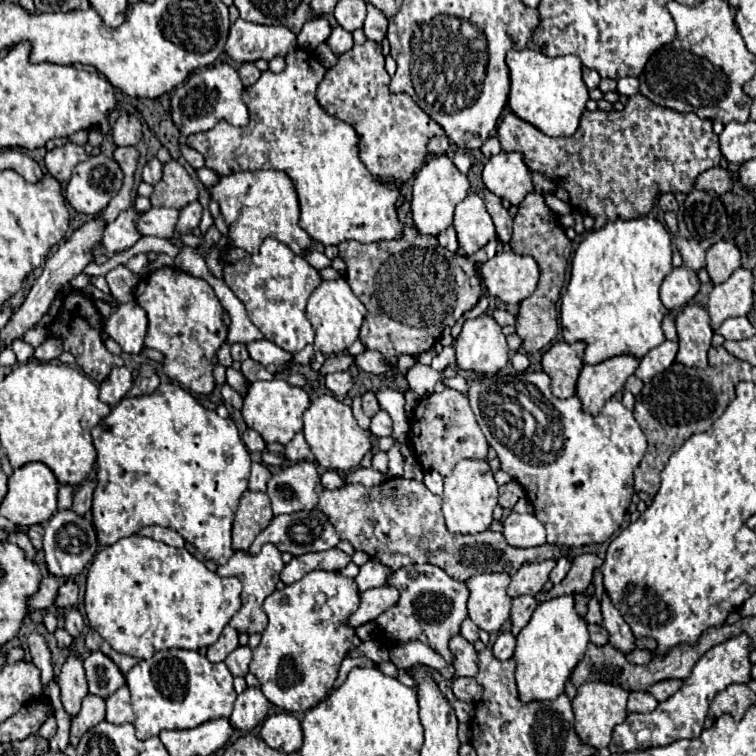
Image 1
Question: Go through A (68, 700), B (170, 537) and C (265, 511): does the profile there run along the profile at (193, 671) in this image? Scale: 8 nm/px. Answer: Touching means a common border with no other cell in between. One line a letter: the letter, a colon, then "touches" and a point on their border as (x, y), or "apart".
A: apart
B: apart
C: apart

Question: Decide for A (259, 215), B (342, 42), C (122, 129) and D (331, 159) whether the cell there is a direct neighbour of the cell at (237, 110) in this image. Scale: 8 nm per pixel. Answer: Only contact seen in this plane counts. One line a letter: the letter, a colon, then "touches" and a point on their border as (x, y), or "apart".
A: apart
B: apart
C: apart
D: touches (227, 121)

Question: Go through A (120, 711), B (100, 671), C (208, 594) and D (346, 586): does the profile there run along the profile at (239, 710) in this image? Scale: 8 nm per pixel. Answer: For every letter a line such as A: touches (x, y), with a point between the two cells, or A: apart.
A: apart
B: apart
C: apart
D: touches (264, 695)

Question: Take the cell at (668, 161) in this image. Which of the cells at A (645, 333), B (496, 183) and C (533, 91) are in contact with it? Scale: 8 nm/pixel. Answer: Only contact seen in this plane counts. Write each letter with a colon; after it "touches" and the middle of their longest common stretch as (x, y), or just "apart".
A: touches (621, 219)
B: touches (522, 157)
C: touches (542, 131)

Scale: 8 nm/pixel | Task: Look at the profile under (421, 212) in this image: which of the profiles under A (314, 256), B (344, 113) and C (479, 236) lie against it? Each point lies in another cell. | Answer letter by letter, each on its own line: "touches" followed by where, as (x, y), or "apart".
A: apart
B: touches (421, 166)
C: touches (456, 205)

